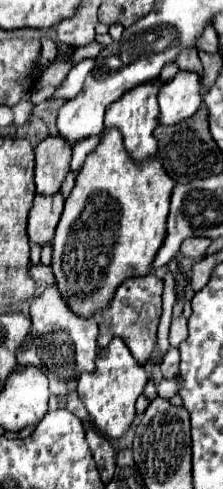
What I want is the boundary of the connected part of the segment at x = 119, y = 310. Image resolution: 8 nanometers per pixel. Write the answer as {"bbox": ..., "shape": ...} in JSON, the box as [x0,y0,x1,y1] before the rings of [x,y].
{"bbox":[95,274,163,362],"shape":[[[147,274],[141,278],[127,278],[117,290],[111,300],[111,306],[101,308],[95,312],[95,320],[99,324],[99,340],[101,336],[119,336],[125,340],[133,356],[141,362],[147,362],[155,338],[157,338],[157,324],[161,318],[161,294],[163,294],[163,280],[159,280],[155,274]]]}

